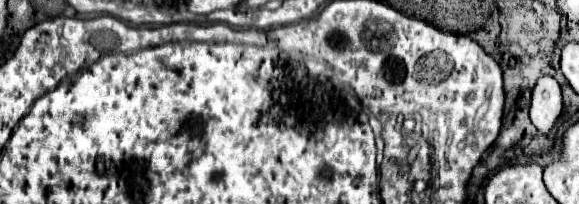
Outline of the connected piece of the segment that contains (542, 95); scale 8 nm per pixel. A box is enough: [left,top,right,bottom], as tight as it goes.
[530,76,562,136]

